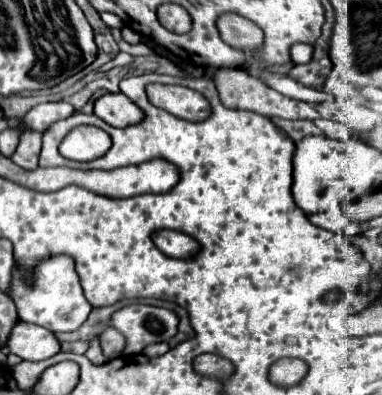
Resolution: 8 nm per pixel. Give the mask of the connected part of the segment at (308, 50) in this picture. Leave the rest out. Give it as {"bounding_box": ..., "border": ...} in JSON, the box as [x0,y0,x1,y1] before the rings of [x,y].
{"bounding_box":[290,43,312,65],"border":[[[296,43],[296,45],[290,49],[290,57],[292,57],[292,63],[294,63],[294,65],[308,63],[308,61],[312,59],[312,45]]]}

